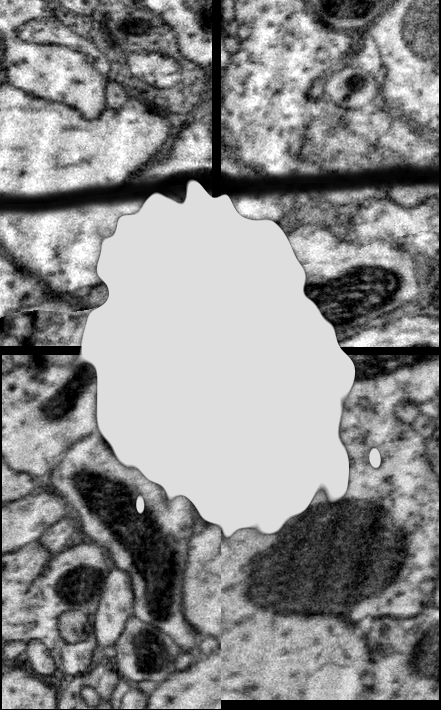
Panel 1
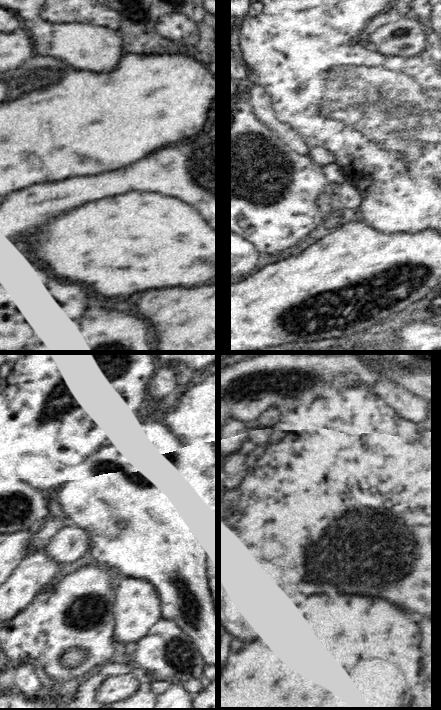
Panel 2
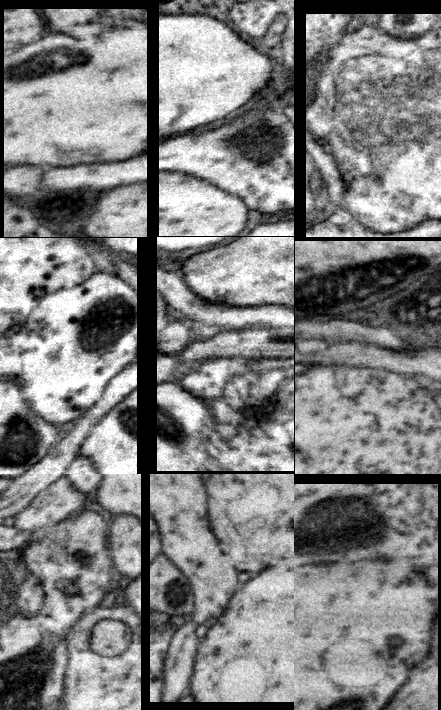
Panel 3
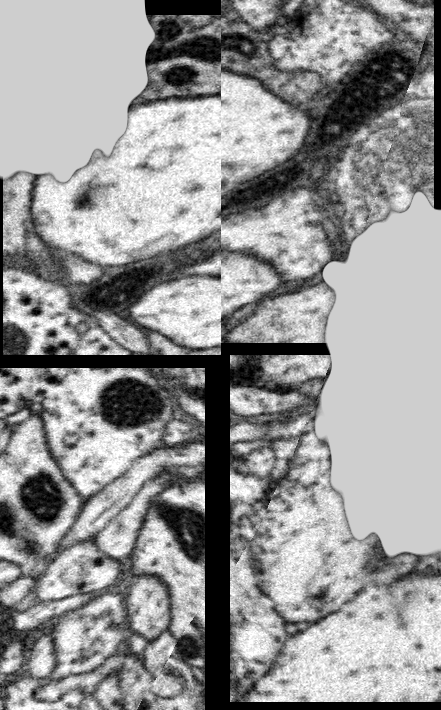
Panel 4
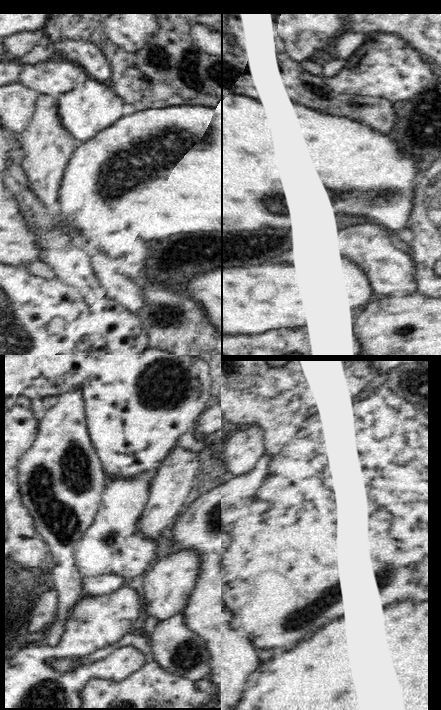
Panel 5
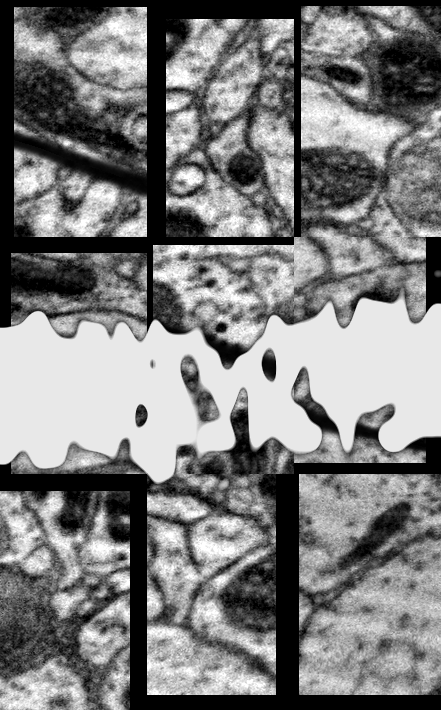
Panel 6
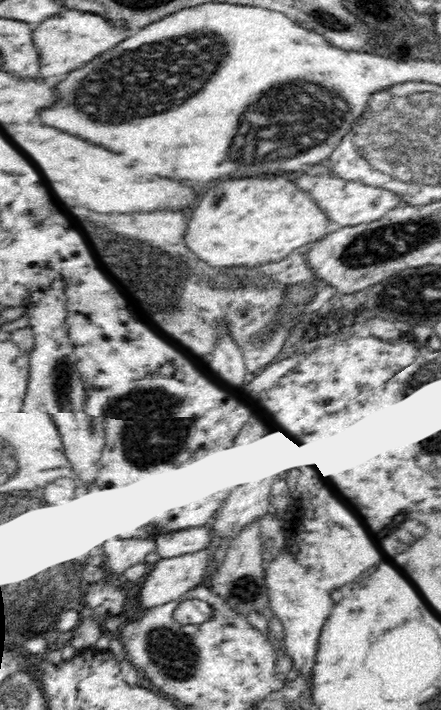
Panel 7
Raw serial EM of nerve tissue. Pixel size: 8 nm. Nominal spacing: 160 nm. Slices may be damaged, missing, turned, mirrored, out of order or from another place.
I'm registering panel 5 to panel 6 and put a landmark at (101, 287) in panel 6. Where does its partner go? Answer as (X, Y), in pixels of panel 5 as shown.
(286, 66)

